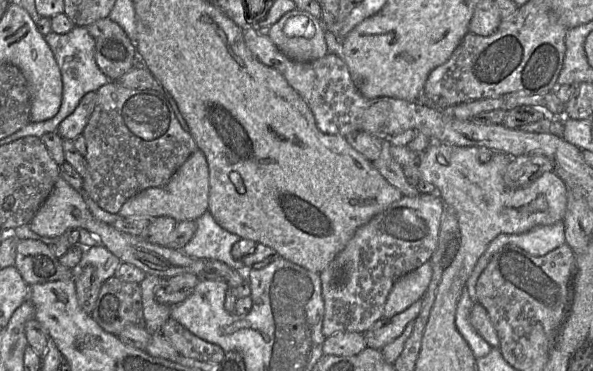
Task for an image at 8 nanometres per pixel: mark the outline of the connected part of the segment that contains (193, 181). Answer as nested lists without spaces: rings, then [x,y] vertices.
[[[196,148],[185,163],[174,173],[168,183],[161,187],[147,188],[129,198],[121,207],[121,217],[158,218],[172,217],[177,222],[201,217],[209,208],[209,169],[204,153]]]

